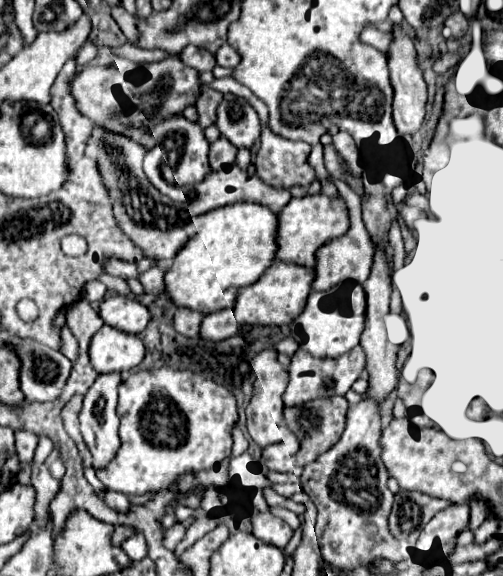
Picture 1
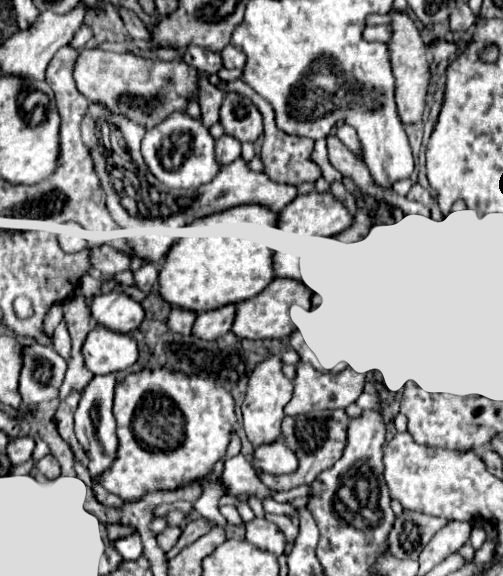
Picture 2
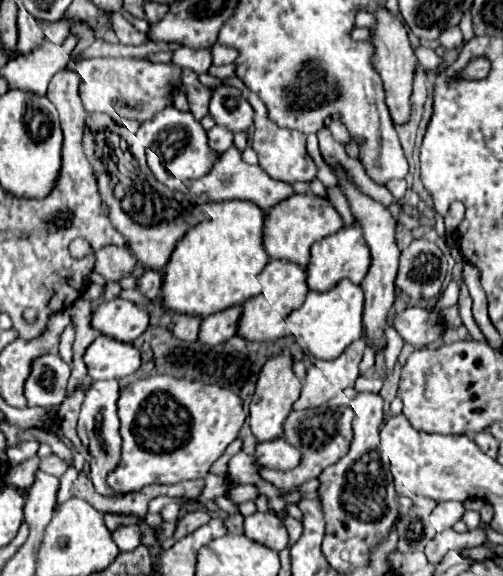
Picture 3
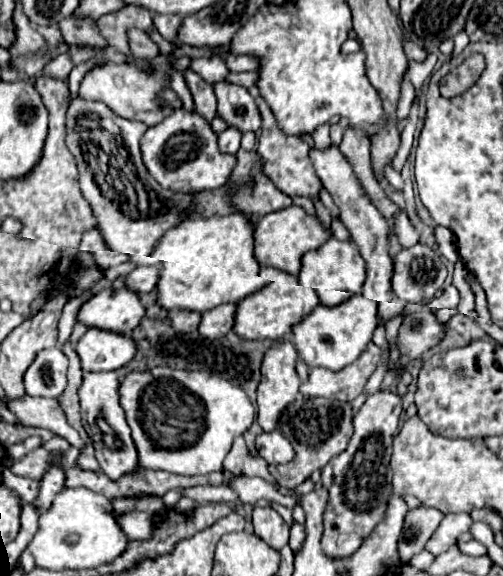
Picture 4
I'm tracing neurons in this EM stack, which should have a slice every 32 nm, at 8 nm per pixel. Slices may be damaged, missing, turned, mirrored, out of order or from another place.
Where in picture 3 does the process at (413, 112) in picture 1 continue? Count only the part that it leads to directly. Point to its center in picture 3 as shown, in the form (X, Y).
(396, 61)

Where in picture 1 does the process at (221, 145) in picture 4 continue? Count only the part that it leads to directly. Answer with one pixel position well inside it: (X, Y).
(222, 155)

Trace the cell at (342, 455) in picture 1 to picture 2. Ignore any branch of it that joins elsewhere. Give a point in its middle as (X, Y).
(351, 502)

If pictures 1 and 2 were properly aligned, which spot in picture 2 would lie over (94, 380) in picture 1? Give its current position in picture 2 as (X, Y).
(90, 380)

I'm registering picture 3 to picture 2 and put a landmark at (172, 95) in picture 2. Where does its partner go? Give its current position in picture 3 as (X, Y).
(161, 95)

